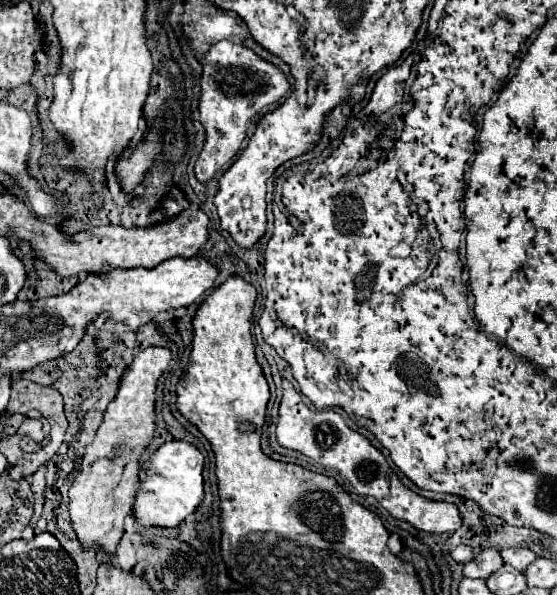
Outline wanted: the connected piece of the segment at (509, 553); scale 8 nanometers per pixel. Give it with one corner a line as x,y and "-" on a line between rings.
522,547
502,549
502,551
500,551
500,555
502,555
504,565
514,567
516,571
524,571
524,569
526,569
534,559
536,559
536,555
534,555
532,551
526,551
526,549
522,549

